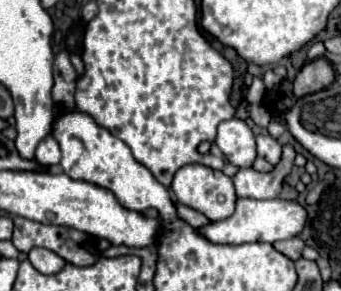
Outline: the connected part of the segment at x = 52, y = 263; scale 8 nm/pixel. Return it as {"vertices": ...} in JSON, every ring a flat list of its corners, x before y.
{"vertices":[[43,247,31,249,29,251,29,261,43,275,55,275,55,273,59,273,67,265,67,261,63,257,55,255,53,251,43,249]]}

